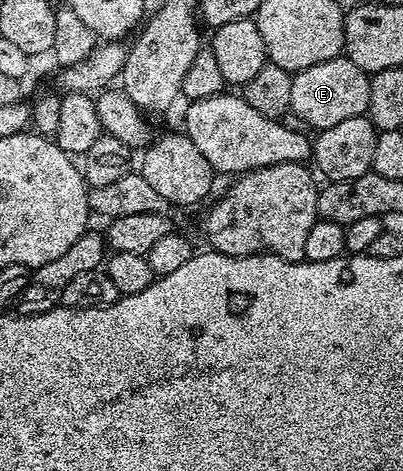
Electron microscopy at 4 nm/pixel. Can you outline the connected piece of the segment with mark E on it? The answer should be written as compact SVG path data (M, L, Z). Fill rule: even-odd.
M343 55L326 63L314 63L314 67L306 67L293 76L290 112L312 131L334 127L334 123L342 123L342 119L365 116L370 103L368 78L369 74L362 72L351 59Z

